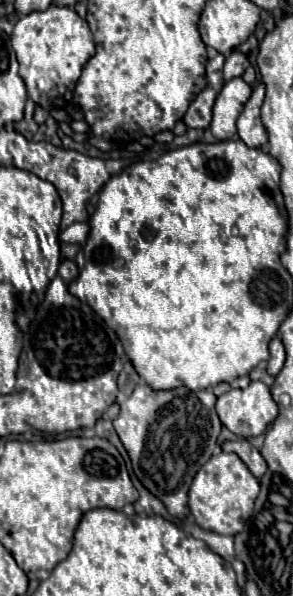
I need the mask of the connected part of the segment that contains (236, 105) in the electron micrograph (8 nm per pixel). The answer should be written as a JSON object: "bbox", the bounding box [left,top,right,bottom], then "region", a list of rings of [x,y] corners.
{"bbox":[210,78,252,140],"region":[[[234,78],[224,84],[220,90],[214,108],[210,128],[218,140],[230,140],[236,134],[236,120],[242,114],[246,100],[250,98],[252,86],[248,86],[242,78]]]}

